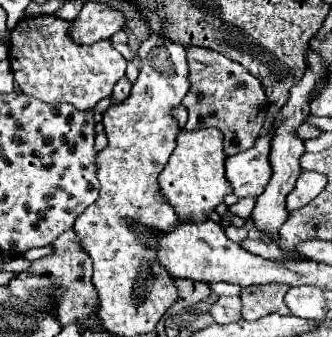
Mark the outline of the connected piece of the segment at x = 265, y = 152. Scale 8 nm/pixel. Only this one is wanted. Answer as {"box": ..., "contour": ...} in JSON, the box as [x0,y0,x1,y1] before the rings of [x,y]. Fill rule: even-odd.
{"box":[225,130,271,198],"contour":[[[271,130],[265,136],[259,136],[255,146],[247,152],[229,156],[225,160],[225,176],[233,188],[233,194],[239,198],[261,196],[271,178],[269,150],[271,150]]]}

